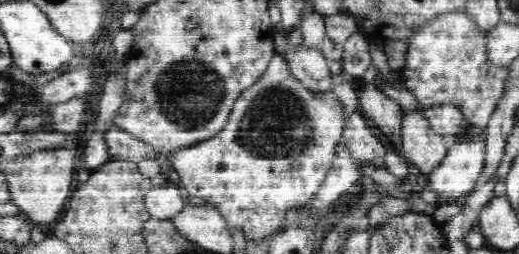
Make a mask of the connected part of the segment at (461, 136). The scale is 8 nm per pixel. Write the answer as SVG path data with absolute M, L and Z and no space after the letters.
M465 123L462 130L452 137L451 147L447 149L443 159L435 169L428 174L428 188L434 190L441 198L441 202L452 202L467 196L474 190L474 184L483 169L486 158L486 126Z

